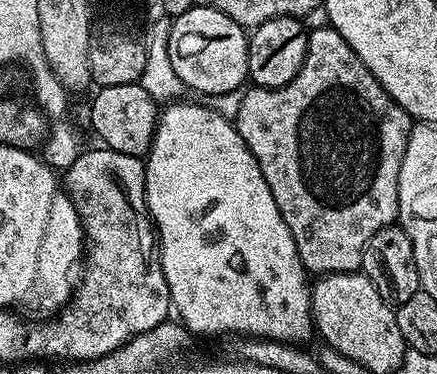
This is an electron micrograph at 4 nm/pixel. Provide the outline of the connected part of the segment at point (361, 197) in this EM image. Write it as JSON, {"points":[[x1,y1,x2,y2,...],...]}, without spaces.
{"points":[[331,26,308,32,308,51,305,60,298,75,289,84,275,89,254,86,250,90,244,92,245,97,235,126,247,149,251,149,255,161,259,161,259,169,263,169,263,177,267,177,267,185,271,185,271,197,275,197,275,205,279,205,279,213,283,221,287,221,291,237,295,237,295,249,303,261,306,272,317,277,348,271,360,272,367,241,371,241,371,237,375,237,379,229,390,226,397,219,399,169,403,165,403,153,407,149,411,116,386,93,383,85,379,85,379,81,369,72,367,65,363,65,361,58,351,49,351,45,347,45,347,41,343,41,343,37,339,37,339,33]]}

